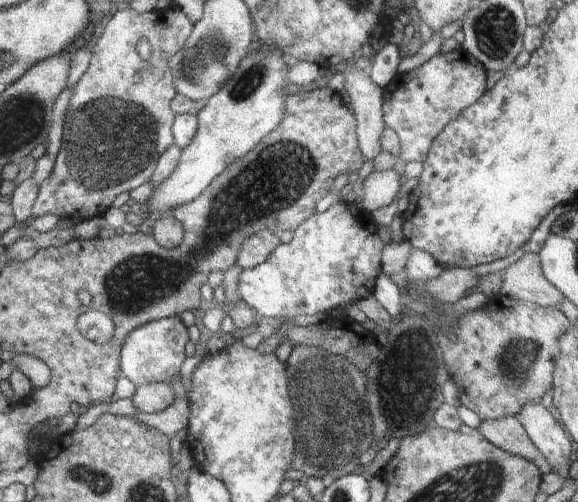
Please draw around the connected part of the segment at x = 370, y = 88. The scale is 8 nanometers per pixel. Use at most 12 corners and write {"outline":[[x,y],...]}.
{"outline":[[342,68],[365,160],[381,152],[383,94],[362,69]]}

